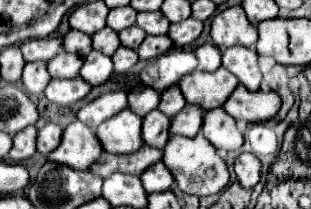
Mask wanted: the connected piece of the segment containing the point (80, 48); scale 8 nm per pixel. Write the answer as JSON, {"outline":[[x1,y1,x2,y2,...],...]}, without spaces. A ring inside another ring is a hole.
{"outline":[[70,30,66,36,62,36,62,48,66,52,74,52,78,56,86,56,92,50,92,40,88,34,82,34,78,30]]}

